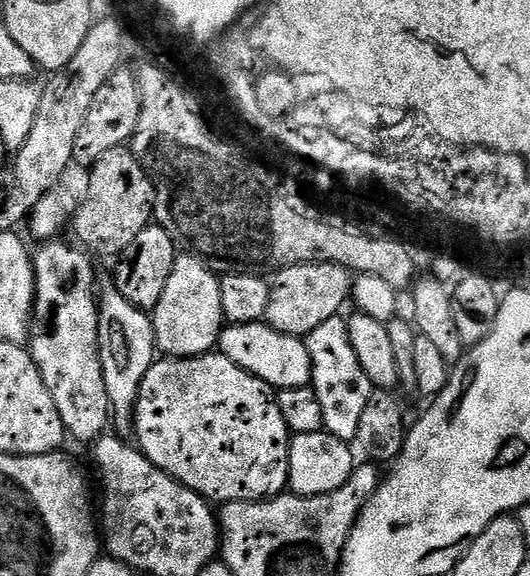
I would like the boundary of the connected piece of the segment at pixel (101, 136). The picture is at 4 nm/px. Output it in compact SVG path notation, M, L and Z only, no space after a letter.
M126 67L117 68L107 82L96 92L95 98L92 99L92 105L88 108L84 123L81 124L80 131L76 134L73 164L75 166L79 165L82 171L88 171L100 159L100 155L104 155L113 149L123 148L134 136L141 110L142 92L138 89L137 76L133 72L129 73Z

